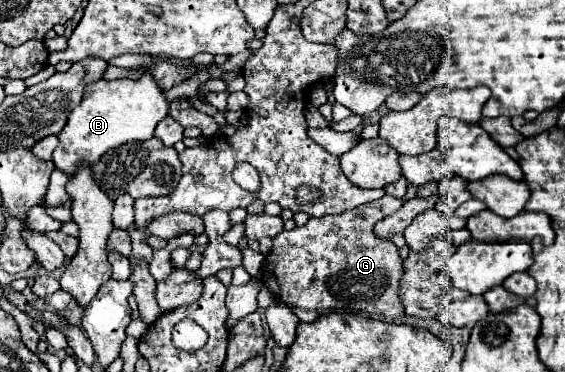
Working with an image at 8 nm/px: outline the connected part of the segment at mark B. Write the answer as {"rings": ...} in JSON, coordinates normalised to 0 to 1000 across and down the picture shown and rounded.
{"rings":[[[255,172],[251,183],[255,199],[244,215],[209,210],[191,220],[181,210],[149,237],[145,274],[124,301],[113,349],[103,360],[106,387],[92,419],[92,435],[103,457],[131,468],[145,452],[145,435],[166,446],[195,398],[234,376],[262,376],[273,366],[276,333],[297,312],[301,274],[290,263],[290,242],[262,194],[265,177]]]}

